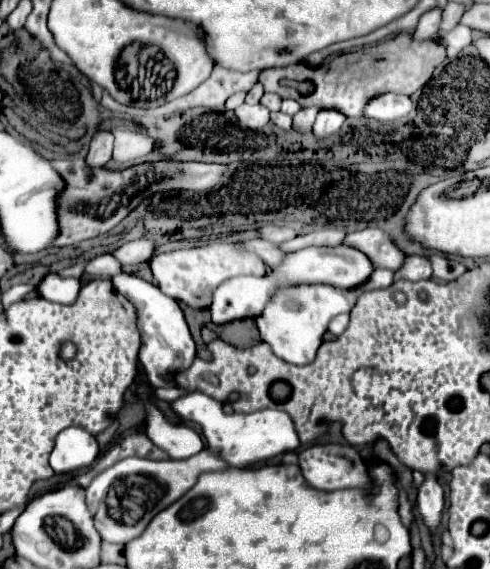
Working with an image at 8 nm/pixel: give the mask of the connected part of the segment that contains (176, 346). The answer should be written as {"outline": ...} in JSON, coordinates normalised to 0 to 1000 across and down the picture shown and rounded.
{"outline":[[[235,483],[235,490],[227,490],[235,508],[255,518],[280,543],[280,571],[288,582],[288,613],[284,613],[284,634],[300,656],[300,666],[312,680],[329,680],[341,677],[349,670],[345,659],[365,656],[373,649],[382,649],[394,638],[398,627],[398,599],[386,585],[386,575],[378,568],[373,547],[365,543],[361,529],[333,518],[324,511],[324,504],[316,504],[312,497],[280,487],[280,483]]]}

